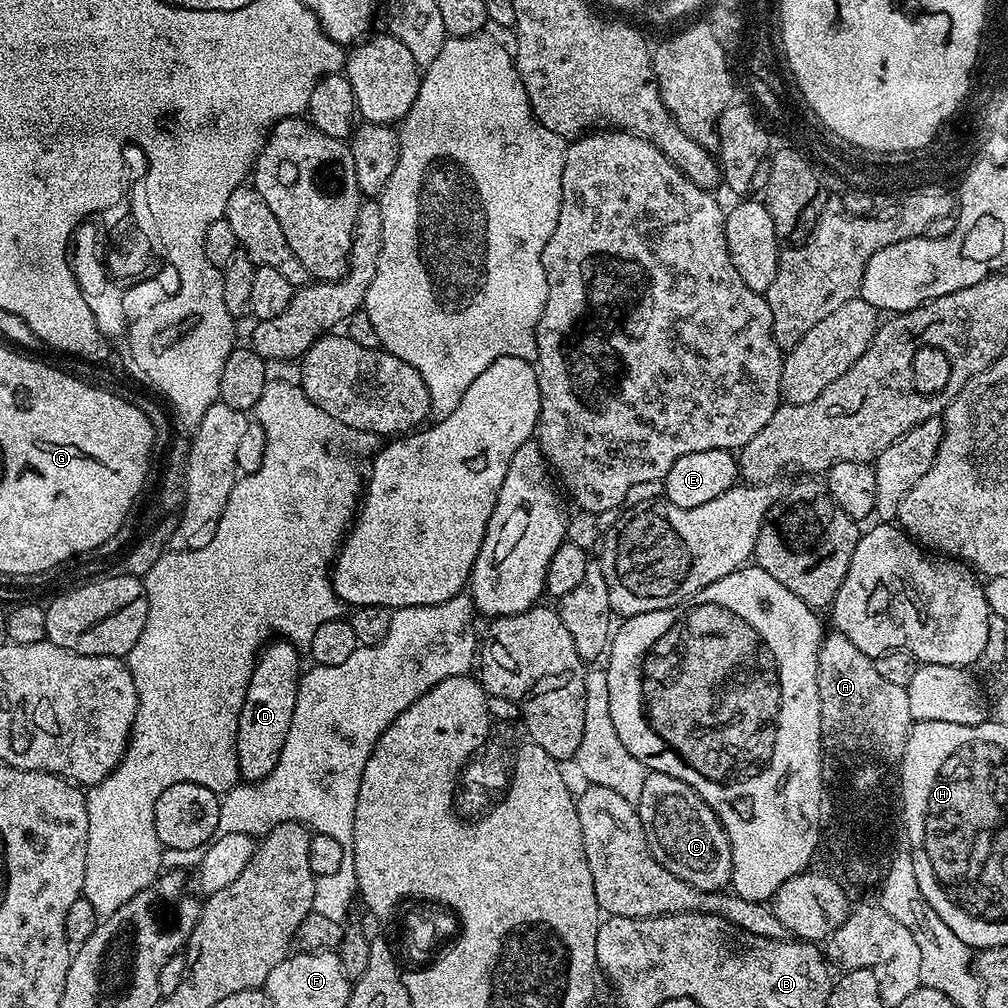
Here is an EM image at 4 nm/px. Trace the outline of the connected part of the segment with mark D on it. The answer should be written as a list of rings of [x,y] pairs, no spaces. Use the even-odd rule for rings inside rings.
[[[276,638],[265,643],[259,653],[256,666],[238,714],[238,766],[240,779],[244,782],[264,780],[278,766],[282,746],[286,746],[286,734],[290,730],[290,718],[294,718],[294,702],[298,698],[298,686],[302,675],[297,645]]]

